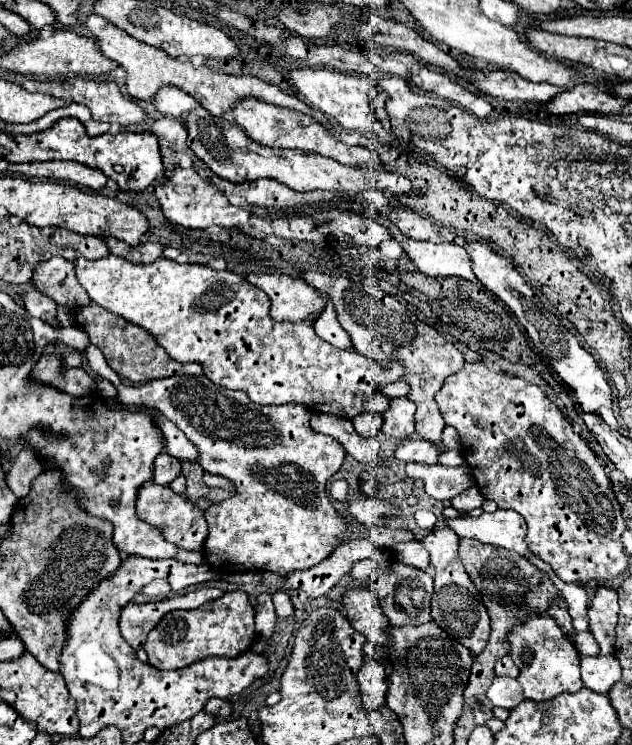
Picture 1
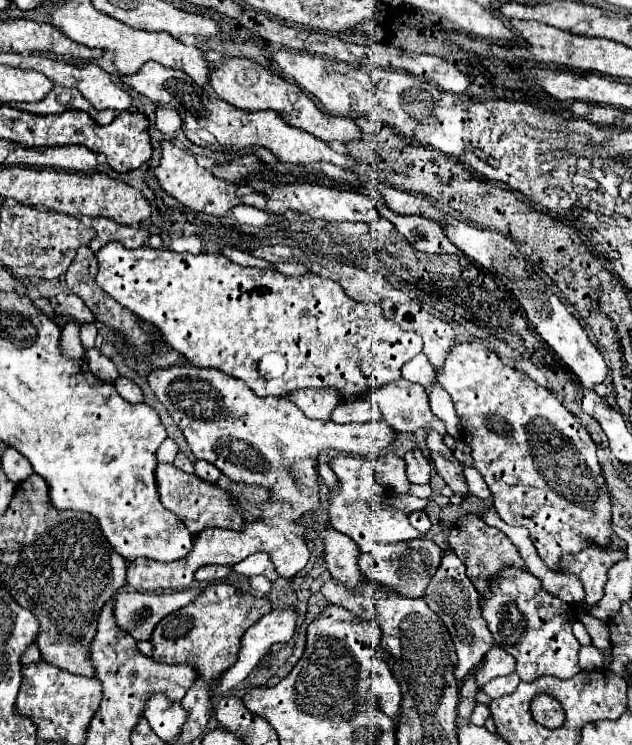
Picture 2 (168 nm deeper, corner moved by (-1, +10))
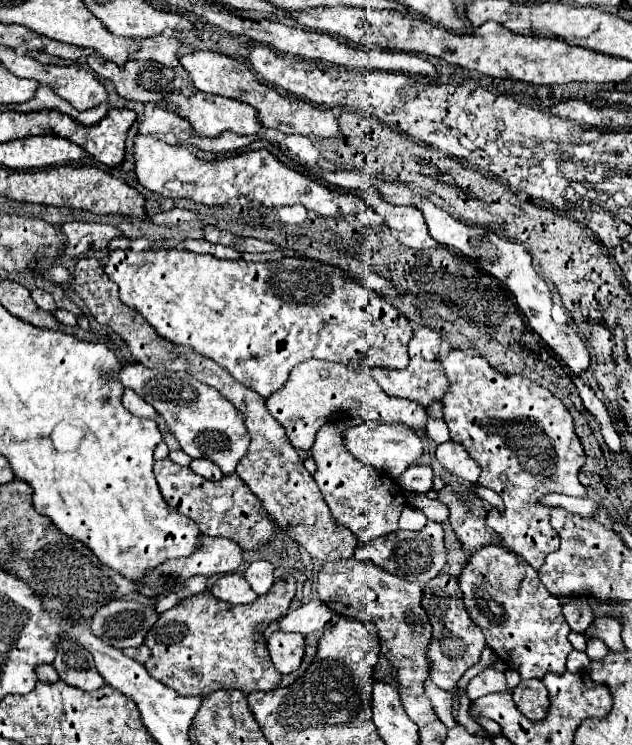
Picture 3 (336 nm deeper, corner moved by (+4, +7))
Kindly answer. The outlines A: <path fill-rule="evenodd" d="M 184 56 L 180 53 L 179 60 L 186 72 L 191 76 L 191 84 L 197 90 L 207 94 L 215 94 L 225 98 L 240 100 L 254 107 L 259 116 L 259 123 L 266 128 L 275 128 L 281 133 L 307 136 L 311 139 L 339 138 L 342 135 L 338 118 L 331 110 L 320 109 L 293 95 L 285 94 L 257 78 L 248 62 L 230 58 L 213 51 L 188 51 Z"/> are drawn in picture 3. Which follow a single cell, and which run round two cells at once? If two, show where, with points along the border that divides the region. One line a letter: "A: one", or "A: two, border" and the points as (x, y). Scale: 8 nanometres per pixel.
A: one

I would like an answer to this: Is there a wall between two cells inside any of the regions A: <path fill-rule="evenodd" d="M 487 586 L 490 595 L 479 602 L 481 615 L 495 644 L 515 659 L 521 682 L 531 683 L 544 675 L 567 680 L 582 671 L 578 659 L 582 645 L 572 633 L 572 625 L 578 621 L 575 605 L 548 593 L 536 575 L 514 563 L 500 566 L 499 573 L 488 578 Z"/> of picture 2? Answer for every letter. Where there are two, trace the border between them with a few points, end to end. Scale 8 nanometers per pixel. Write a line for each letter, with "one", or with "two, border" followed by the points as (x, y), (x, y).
A: one

